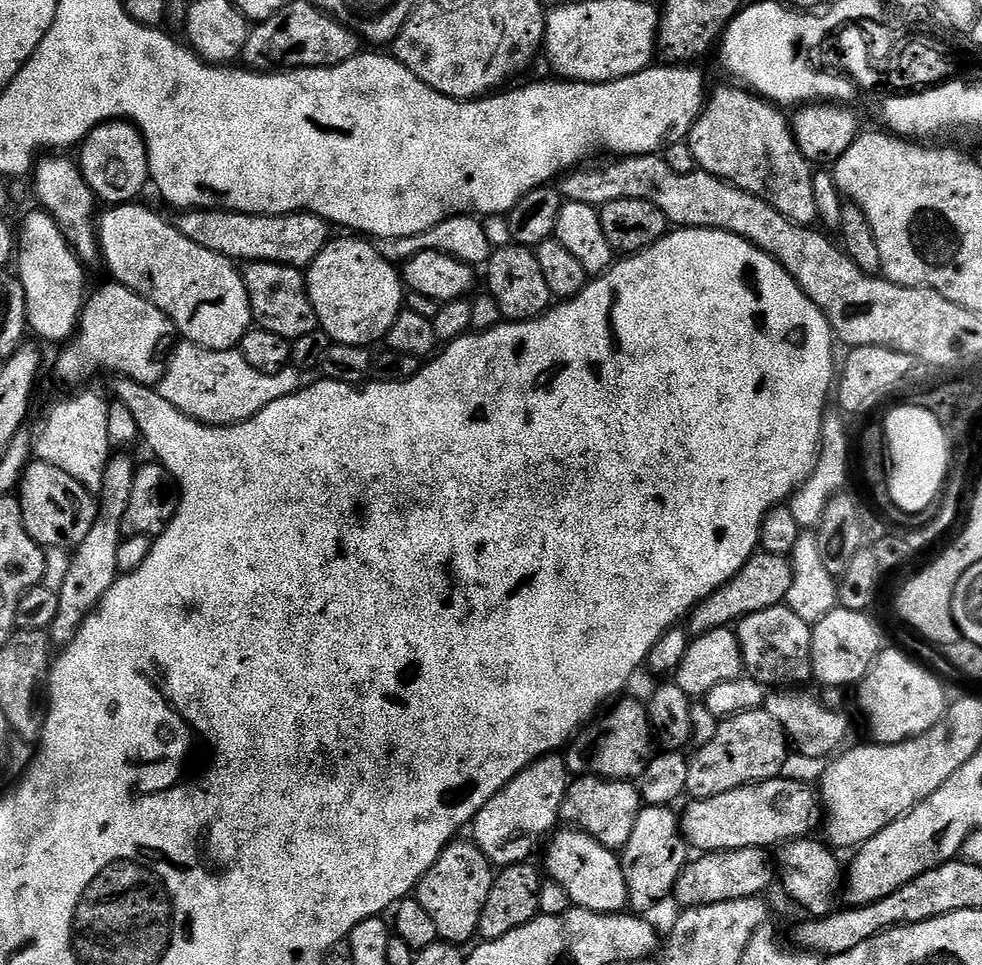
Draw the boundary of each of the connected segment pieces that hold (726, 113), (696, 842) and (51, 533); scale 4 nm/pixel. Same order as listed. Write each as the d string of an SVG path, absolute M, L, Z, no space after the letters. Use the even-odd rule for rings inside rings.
M728 84L713 92L711 89L704 109L688 131L686 142L694 150L697 169L762 198L787 220L815 225L818 206L814 202L814 168L798 150L789 117L755 92Z
M763 780L738 786L714 798L692 800L679 813L680 832L689 849L697 853L729 852L743 848L775 849L790 840L811 837L816 823L822 820L822 805L817 793L800 780Z
M32 462L25 468L18 485L18 499L26 534L45 550L76 549L86 539L86 534L90 534L90 526L94 526L94 518L98 518L100 513L97 497L93 493L70 478L70 474L58 470L58 466L43 462Z

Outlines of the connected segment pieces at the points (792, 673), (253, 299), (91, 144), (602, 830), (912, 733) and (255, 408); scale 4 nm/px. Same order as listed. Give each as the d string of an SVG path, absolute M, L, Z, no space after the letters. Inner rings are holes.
M781 606L750 614L734 628L747 675L765 686L800 686L813 679L812 624Z
M254 260L243 265L242 275L255 327L282 334L282 338L290 341L306 338L306 334L317 331L316 311L308 296L306 276L301 269Z
M111 120L95 128L79 145L78 163L93 196L105 205L131 204L144 187L149 187L148 151L144 136L131 122Z
M578 776L562 798L560 820L578 832L593 836L602 846L622 850L630 842L634 822L642 807L639 787L631 780L603 780L601 776Z
M881 651L879 658L858 685L856 700L868 723L868 732L878 744L897 744L926 734L946 711L944 688L932 672L927 672L904 652Z
M180 342L172 349L172 355L168 357L168 369L166 374L160 379L158 390L170 406L174 406L184 416L192 420L200 420L203 424L213 426L223 426L226 424L241 424L243 420L249 420L257 416L266 406L278 402L282 398L292 396L299 392L302 387L301 373L297 369L289 366L278 374L262 374L242 358L238 350L227 352L215 352L209 348L200 348L197 344Z

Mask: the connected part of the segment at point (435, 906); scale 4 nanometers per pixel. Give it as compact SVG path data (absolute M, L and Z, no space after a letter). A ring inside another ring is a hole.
M457 838L447 844L434 866L416 886L414 898L434 918L438 926L438 937L449 944L464 946L471 936L480 931L482 906L490 898L490 886L494 879L494 865L482 854L482 850L471 839ZM465 839L465 840L464 840Z

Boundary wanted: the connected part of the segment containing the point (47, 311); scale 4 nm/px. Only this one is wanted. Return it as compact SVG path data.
M35 210L28 213L20 228L18 226L17 251L16 251L16 274L24 290L25 302L25 321L42 338L57 344L69 341L77 331L80 319L80 311L86 299L86 271L83 261L79 260L72 252L68 243L65 242L65 236L59 230L57 223L50 218L48 212Z

